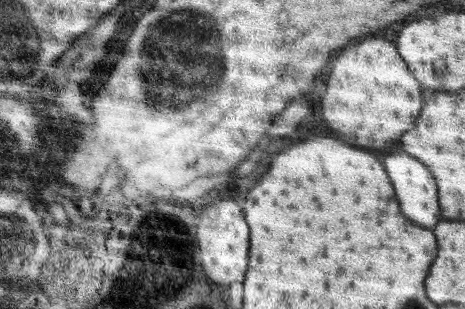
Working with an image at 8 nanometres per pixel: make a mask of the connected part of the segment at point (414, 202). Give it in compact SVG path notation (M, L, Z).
M398 152L398 154L386 156L384 166L386 166L386 172L390 176L390 182L392 182L394 190L396 190L396 198L400 202L402 212L412 222L416 222L418 226L424 226L424 228L436 226L440 222L440 206L438 206L436 182L432 178L432 174L428 172L428 168L422 162L418 162L416 158L408 156L406 152Z

